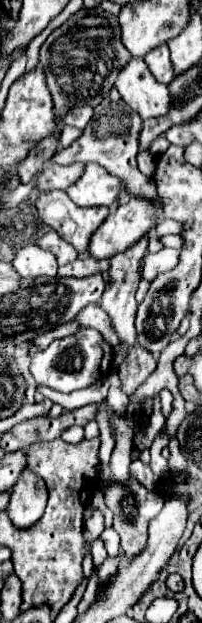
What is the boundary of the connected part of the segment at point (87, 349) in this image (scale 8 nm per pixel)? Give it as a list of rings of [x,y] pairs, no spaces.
[[[79,329],[75,335],[63,337],[63,339],[55,339],[45,351],[37,353],[31,359],[31,375],[35,377],[35,381],[39,385],[47,383],[51,389],[61,391],[61,393],[71,393],[77,389],[85,389],[91,383],[95,383],[101,377],[107,375],[107,371],[111,369],[111,355],[113,349],[111,345],[103,339],[103,335],[95,329]]]

